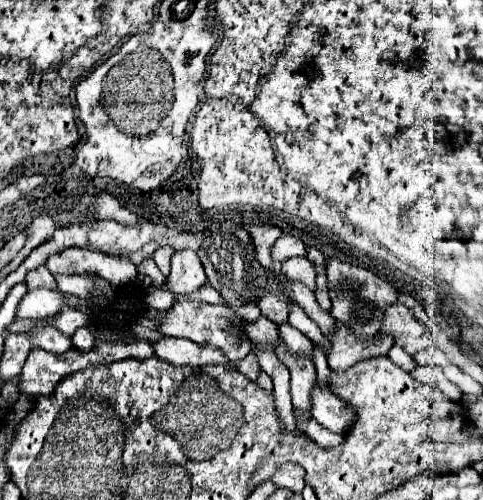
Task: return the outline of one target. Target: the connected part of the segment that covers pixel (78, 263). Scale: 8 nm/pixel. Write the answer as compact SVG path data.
M65 248L57 256L49 256L47 268L51 274L85 274L93 272L111 282L115 288L129 284L137 278L137 268L133 262L109 256L103 252L87 248Z

